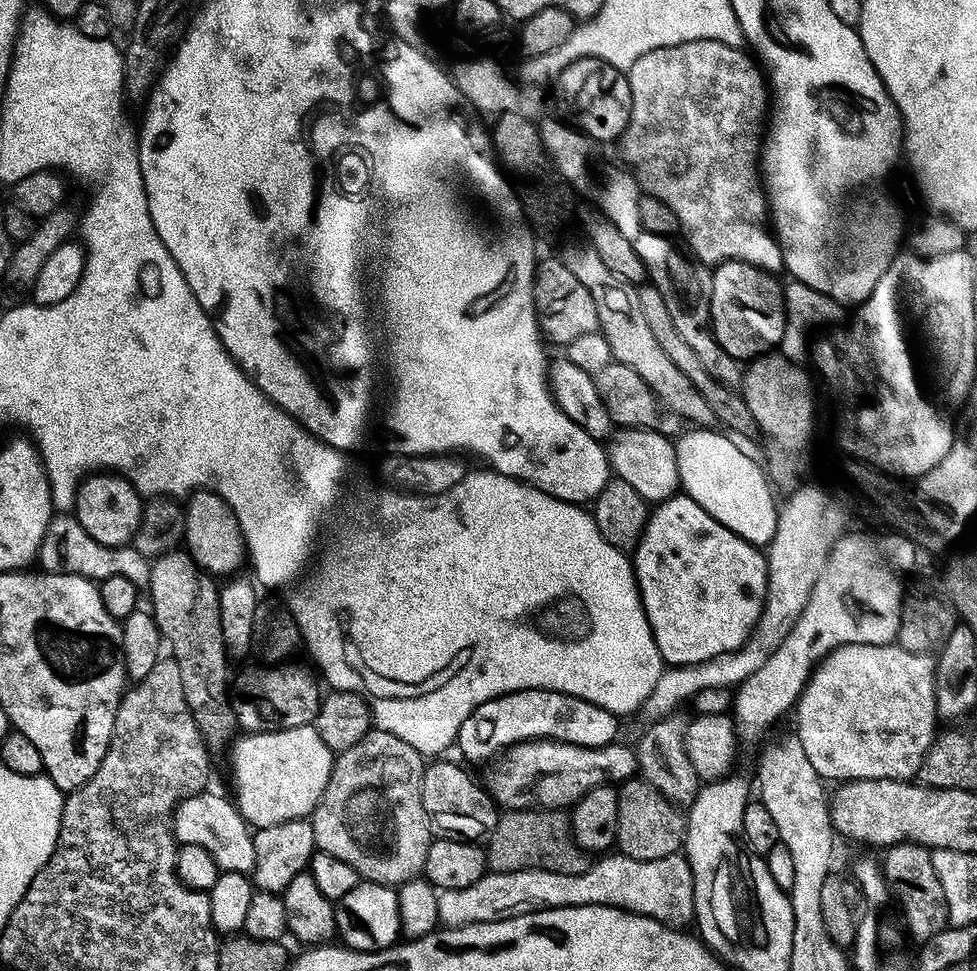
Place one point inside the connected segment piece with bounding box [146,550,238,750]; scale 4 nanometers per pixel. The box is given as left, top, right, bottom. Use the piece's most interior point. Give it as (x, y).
(185, 599)

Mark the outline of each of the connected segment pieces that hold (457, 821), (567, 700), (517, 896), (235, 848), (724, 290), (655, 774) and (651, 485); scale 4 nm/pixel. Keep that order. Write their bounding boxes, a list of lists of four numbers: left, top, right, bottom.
[[422,758,500,841],[458,688,617,761],[438,854,694,930],[174,790,254,873],[712,260,784,362],[636,714,702,810],[606,428,680,502]]

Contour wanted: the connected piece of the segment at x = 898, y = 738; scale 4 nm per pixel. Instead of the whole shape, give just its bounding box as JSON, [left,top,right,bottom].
[794,644,938,782]

